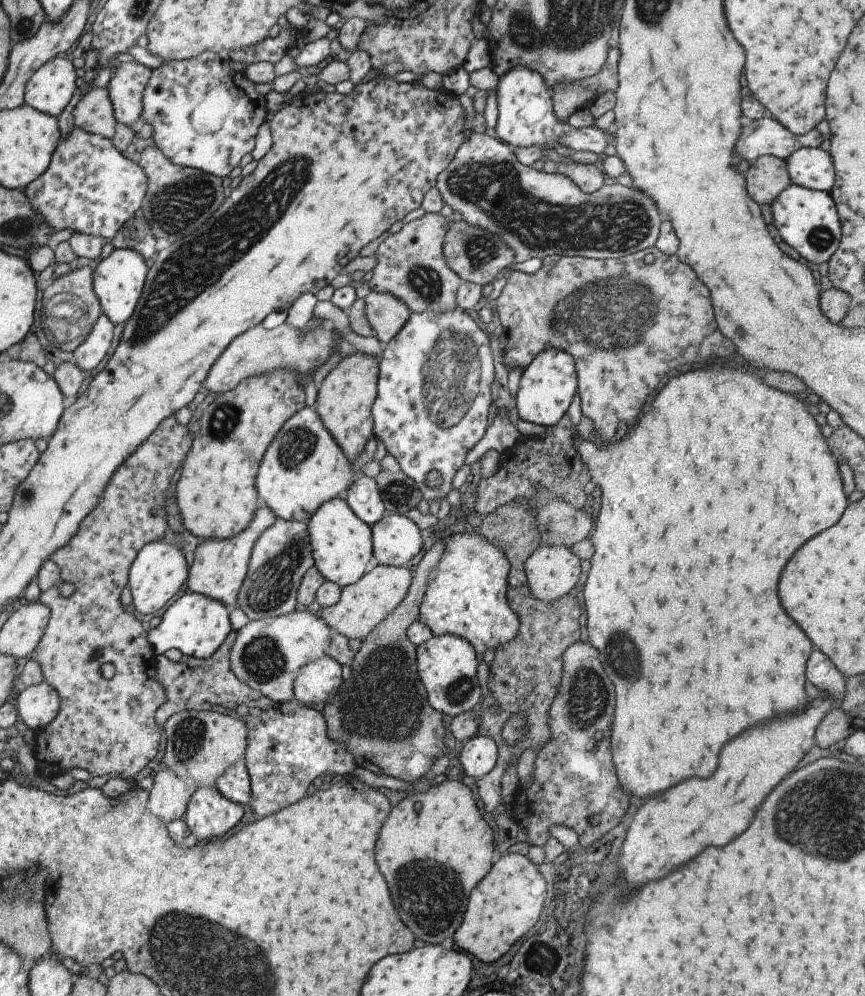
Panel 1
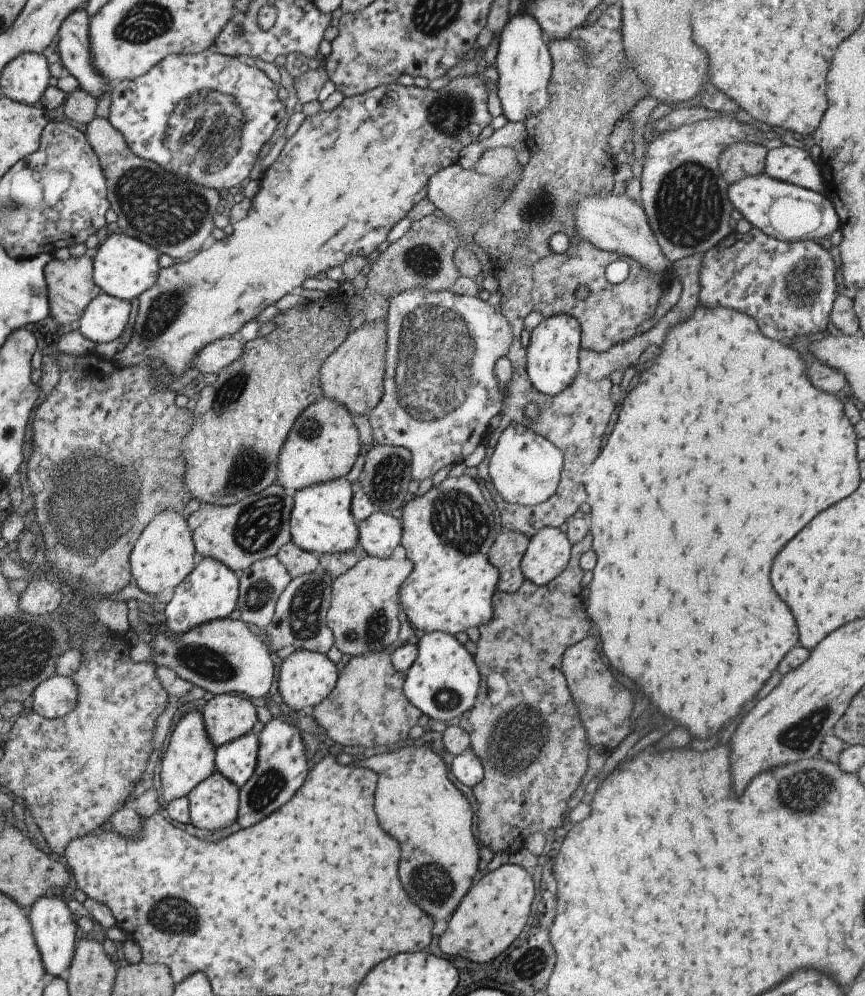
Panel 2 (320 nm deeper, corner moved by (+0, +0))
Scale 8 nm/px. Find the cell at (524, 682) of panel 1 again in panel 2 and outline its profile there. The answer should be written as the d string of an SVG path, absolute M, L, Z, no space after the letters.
M589 534L572 544L567 564L547 584L539 586L523 579L515 592L495 590L491 597L491 618L477 627L479 637L474 642L477 650L472 659L478 668L480 681L475 702L459 717L458 726L468 734L470 751L479 759L483 769L483 782L475 785L471 794L477 802L479 842L493 853L517 852L534 832L550 837L556 831L564 831L581 776L587 768L590 746L560 666L565 649L585 638L589 632L590 619L579 595L582 589L579 582L584 571L578 565L580 556L589 546Z

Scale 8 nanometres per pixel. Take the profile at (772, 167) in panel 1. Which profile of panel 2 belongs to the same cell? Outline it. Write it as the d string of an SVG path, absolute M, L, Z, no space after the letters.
M739 140L726 146L718 155L722 178L730 185L744 176L760 175L764 172L766 152L766 146L751 141Z

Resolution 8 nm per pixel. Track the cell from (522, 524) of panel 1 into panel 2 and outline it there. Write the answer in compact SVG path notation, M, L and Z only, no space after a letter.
M513 531L495 537L488 550L488 561L500 569L497 591L512 593L522 585L524 578L520 571L520 560L528 542L529 539L524 534Z

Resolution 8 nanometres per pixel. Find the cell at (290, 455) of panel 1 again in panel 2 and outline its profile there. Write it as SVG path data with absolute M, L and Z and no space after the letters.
M321 396L305 407L291 425L278 456L277 480L285 490L297 490L318 482L345 477L351 470L361 444L355 418L342 402Z

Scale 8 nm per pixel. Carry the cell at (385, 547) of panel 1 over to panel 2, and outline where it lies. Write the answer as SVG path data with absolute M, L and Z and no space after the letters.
M374 510L357 526L356 546L361 546L369 556L386 559L391 557L395 546L400 544L403 529L399 520L389 513Z

